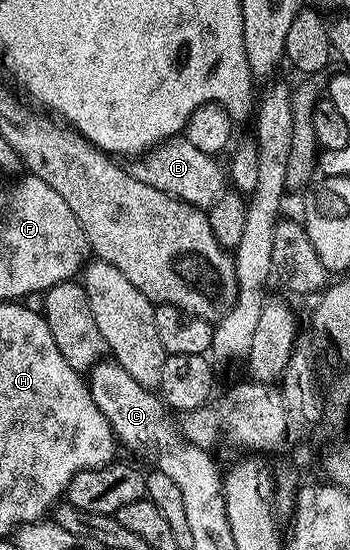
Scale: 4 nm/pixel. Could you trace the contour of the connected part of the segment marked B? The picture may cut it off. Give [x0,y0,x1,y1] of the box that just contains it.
[129,136,225,211]

